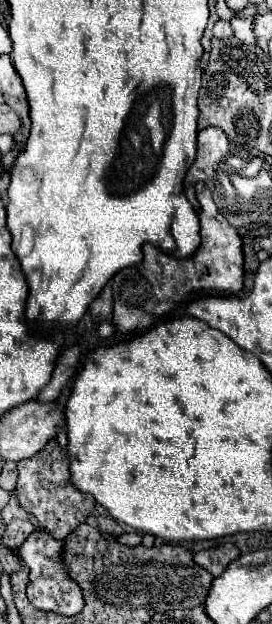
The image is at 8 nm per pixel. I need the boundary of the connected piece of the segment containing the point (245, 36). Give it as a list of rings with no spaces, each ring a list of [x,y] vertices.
[[[234,18],[232,22],[232,30],[234,36],[242,42],[254,42],[254,34],[252,34],[252,18]]]

